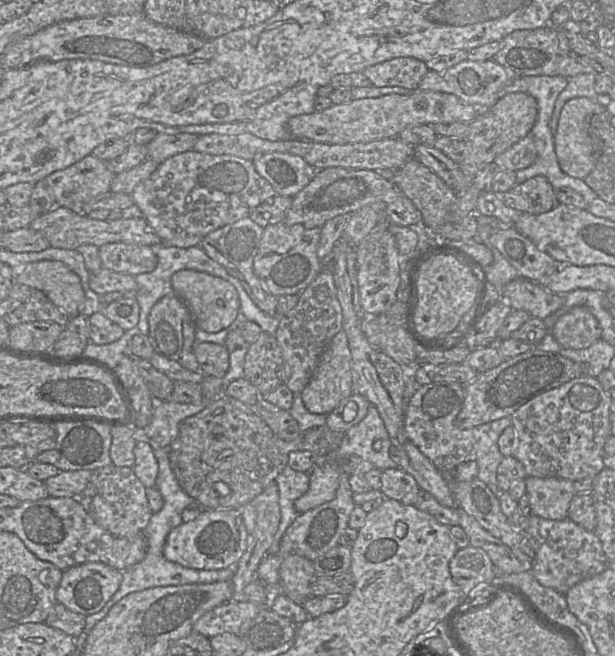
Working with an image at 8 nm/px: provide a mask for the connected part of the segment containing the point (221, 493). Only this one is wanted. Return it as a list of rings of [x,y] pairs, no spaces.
[[[222,393],[202,411],[180,422],[178,437],[168,448],[169,461],[182,490],[199,502],[205,510],[240,511],[275,482],[276,477],[286,467],[291,452],[310,451],[317,459],[327,458],[328,454],[340,447],[345,433],[331,430],[324,425],[300,432],[293,440],[282,440],[252,407]]]

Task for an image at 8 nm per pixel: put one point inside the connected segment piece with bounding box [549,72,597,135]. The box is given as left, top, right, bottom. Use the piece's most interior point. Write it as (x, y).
(582, 85)

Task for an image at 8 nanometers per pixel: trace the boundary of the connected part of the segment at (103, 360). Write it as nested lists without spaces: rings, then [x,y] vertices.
[[[136,326],[126,330],[122,337],[112,343],[97,345],[89,342],[83,351],[83,356],[87,361],[97,362],[108,368],[111,372],[116,373],[115,367],[125,354],[129,353],[129,343],[135,336],[141,334]]]

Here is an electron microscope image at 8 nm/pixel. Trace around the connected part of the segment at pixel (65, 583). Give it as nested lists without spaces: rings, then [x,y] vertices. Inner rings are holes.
[[[104,563],[75,565],[63,571],[56,600],[69,610],[87,616],[103,608],[121,581],[122,573]]]

